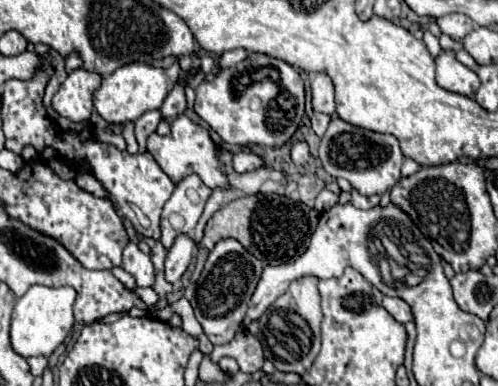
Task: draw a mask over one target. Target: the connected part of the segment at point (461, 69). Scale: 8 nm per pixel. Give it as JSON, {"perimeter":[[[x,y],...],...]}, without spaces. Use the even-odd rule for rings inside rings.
{"perimeter":[[[453,49],[441,51],[435,57],[435,65],[437,65],[437,85],[439,87],[451,93],[467,95],[467,97],[475,95],[479,87],[479,77],[475,71],[471,71],[461,61],[457,61]]]}

